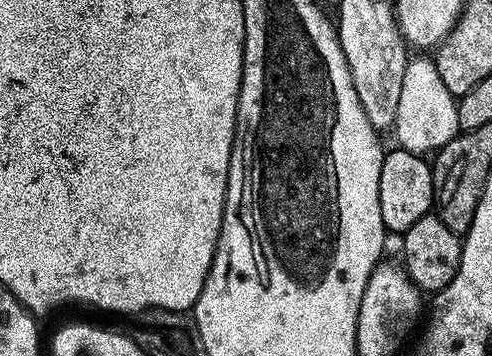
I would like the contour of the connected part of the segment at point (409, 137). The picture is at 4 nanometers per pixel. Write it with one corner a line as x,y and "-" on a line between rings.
420,53
418,54
420,56
416,57
413,56
412,58
409,58
407,66
404,71
404,78
402,80
402,88
400,90
400,99
398,99
398,105
397,105
397,113
396,113
396,120
392,127
393,132
396,131
396,139
399,143
397,143
403,150
410,151
414,154
421,154
426,155
428,154
428,151
432,151
434,149
438,149
440,147
445,148
453,138
455,138
460,131
460,128
458,126
458,107
457,107
457,100
456,97
451,94
450,90
448,90
447,86
444,85
443,79
440,77
438,64
437,62
430,56
430,58
424,56
427,54

